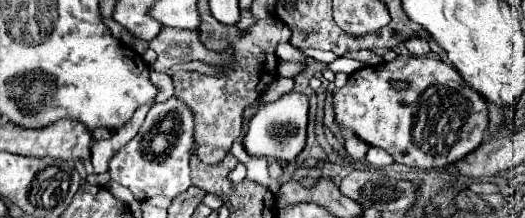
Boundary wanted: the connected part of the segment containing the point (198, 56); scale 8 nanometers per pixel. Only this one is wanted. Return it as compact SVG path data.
M162 28L160 36L150 42L150 48L158 54L158 60L150 69L156 72L168 72L170 66L190 60L202 60L208 64L228 64L232 59L232 49L223 52L210 50L200 40L200 30L176 30Z

